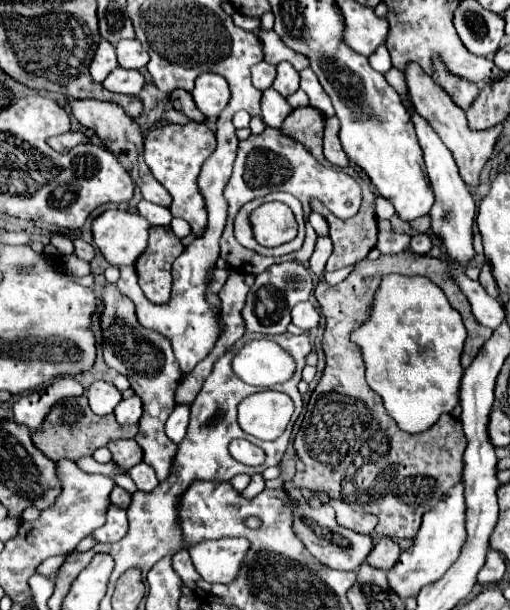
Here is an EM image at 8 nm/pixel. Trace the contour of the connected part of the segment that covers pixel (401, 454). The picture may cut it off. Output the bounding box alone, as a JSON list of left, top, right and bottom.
[293,251,493,539]

